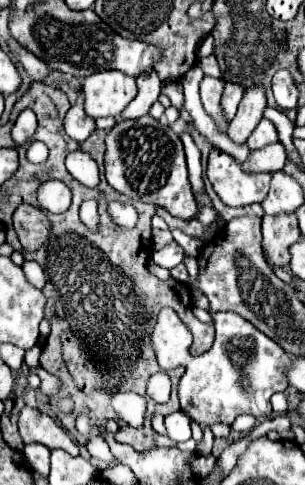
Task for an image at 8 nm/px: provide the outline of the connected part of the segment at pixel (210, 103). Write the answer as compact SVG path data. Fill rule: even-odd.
M204 78L200 82L200 98L202 98L202 104L204 104L204 110L214 116L216 124L220 126L220 130L226 132L226 120L220 112L220 96L222 96L222 88L224 88L224 82L220 78Z

